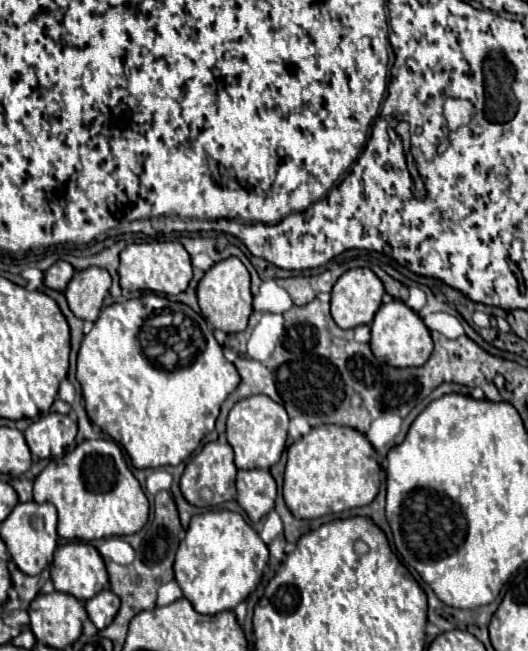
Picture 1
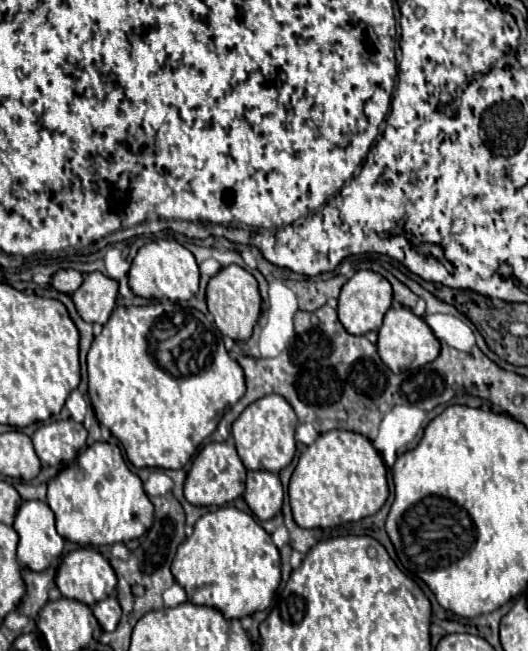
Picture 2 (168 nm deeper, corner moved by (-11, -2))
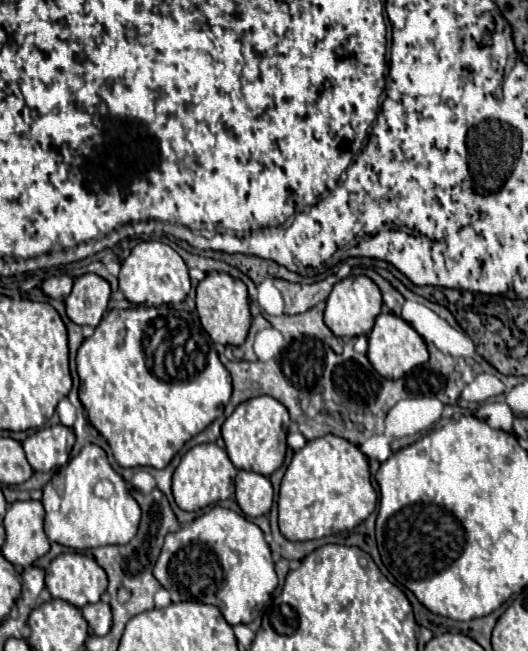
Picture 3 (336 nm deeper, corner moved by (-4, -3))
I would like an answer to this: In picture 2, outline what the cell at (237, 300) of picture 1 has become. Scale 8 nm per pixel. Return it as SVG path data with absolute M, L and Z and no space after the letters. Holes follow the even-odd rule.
M239 265L223 267L207 285L207 307L223 335L229 335L235 341L247 341L261 313L261 295L255 277Z

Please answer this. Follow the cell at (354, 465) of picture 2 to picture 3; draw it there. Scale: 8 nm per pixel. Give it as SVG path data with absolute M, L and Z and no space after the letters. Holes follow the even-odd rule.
M290 432L286 441L298 452L282 478L278 496L278 526L284 538L292 542L324 538L352 530L372 514L378 496L370 482L368 458L358 446L332 434L307 442L300 432Z

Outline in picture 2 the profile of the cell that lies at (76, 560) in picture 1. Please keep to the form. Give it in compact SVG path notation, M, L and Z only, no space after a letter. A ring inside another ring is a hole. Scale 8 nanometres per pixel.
M81 547L63 557L55 583L63 597L95 605L115 591L117 575L99 551Z

